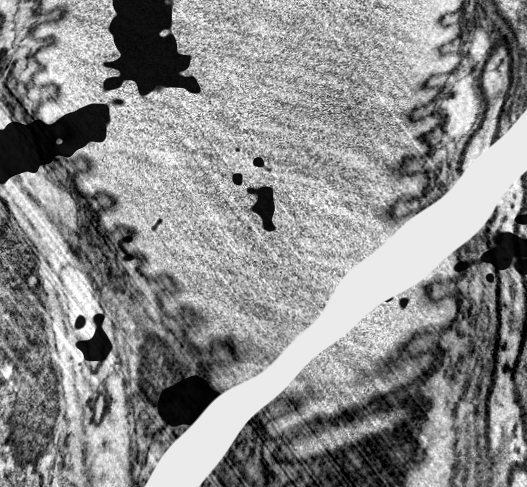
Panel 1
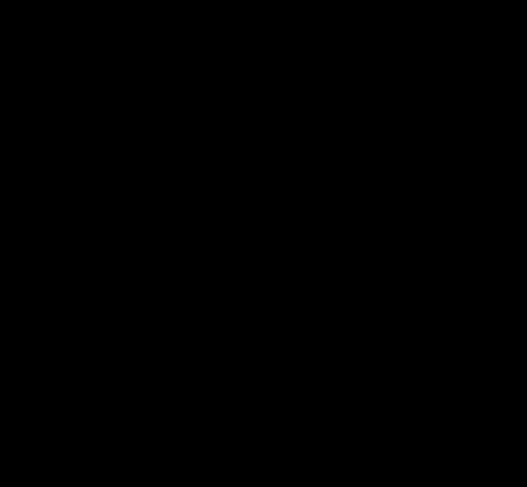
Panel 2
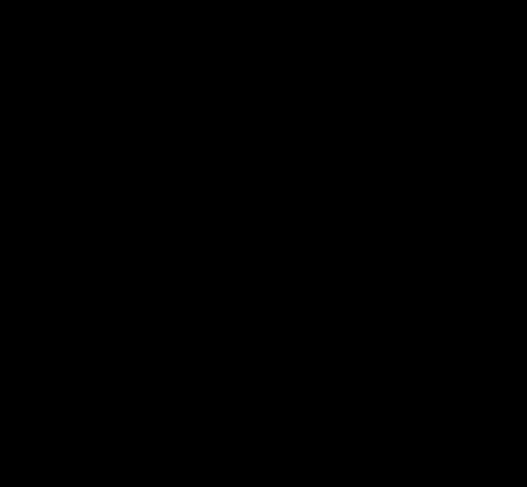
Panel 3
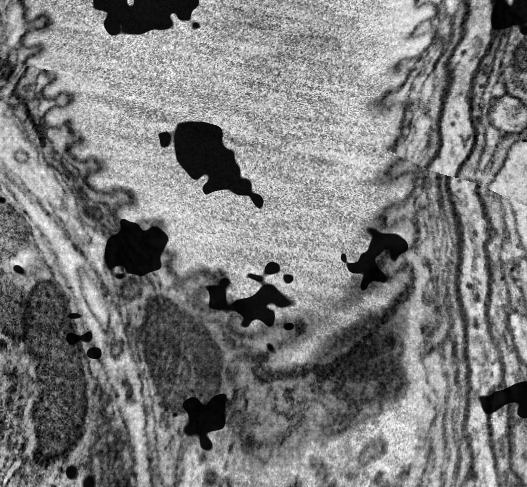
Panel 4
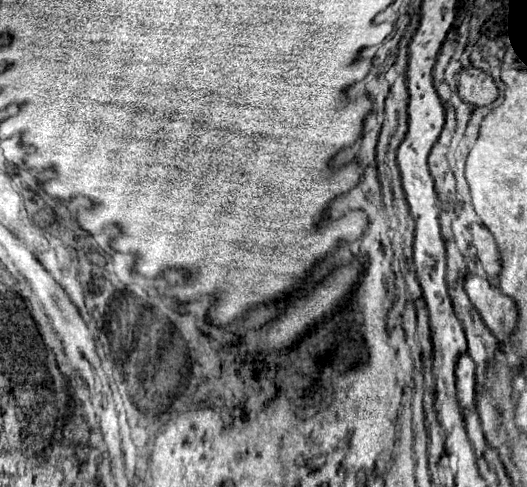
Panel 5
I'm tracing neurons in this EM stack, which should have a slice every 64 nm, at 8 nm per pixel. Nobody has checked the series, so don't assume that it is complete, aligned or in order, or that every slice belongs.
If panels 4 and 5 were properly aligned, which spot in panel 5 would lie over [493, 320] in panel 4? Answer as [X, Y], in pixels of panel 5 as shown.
[456, 292]

